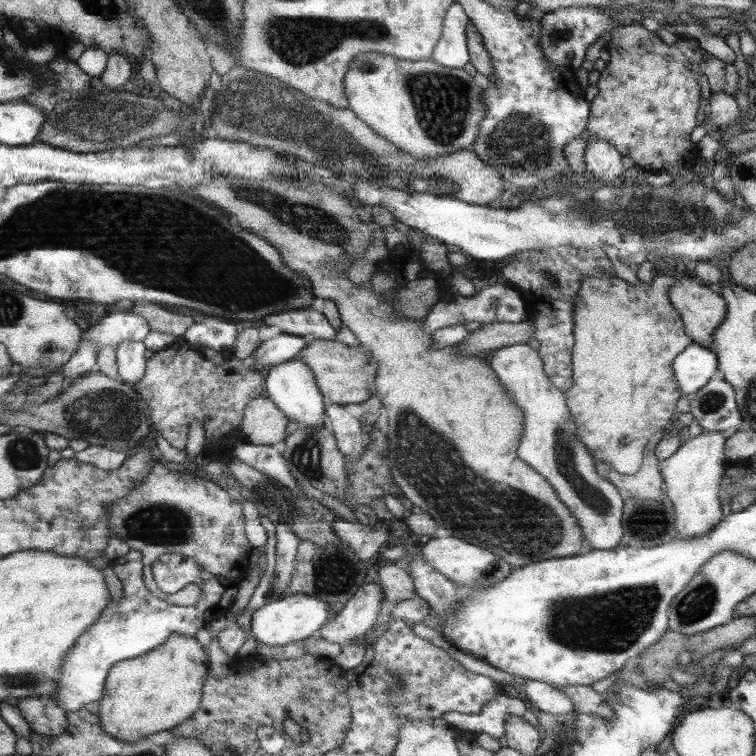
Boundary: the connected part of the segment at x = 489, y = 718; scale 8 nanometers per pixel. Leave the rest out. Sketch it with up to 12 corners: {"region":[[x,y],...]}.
{"region":[[500,693],[480,714],[446,712],[458,730],[505,736],[506,716],[523,717],[519,698]]}

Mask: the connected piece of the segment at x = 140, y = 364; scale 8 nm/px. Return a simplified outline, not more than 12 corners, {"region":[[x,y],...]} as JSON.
{"region":[[143,341],[117,347],[121,381],[135,385],[146,372]]}

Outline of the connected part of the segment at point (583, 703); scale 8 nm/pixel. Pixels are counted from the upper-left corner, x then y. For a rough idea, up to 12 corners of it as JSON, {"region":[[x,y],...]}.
{"region":[[554,686],[578,713],[610,719],[604,695],[591,686]]}

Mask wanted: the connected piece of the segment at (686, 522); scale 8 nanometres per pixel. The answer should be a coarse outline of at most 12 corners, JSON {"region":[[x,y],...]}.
{"region":[[728,433],[684,441],[662,467],[677,540],[722,522]]}

